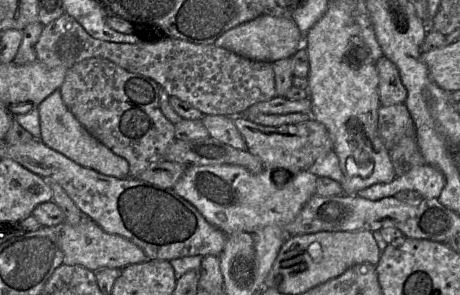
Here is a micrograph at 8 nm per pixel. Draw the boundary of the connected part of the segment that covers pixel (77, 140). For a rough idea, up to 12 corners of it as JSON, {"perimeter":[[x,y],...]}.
{"perimeter":[[60,89],[37,107],[40,140],[81,166],[124,179],[126,159],[93,137]]}

